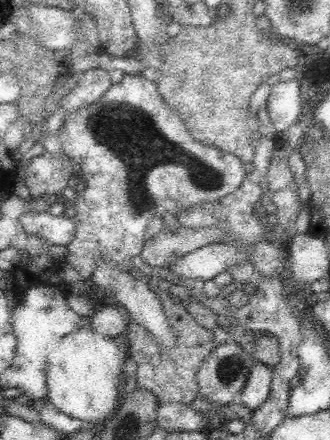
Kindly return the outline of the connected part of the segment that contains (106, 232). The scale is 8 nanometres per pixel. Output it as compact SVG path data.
M135 73L134 75L125 74L120 82L112 85L110 90L98 98L98 100L82 108L78 108L76 112L72 112L70 116L66 117L64 124L61 125L56 134L62 142L63 153L69 156L76 164L80 165L80 175L85 180L87 186L81 194L74 199L74 203L76 203L76 214L74 217L76 217L77 234L75 240L72 240L72 243L67 247L67 254L64 259L64 262L72 265L83 279L93 277L95 268L98 266L100 260L114 260L117 264L120 264L123 270L133 270L133 259L143 252L143 246L145 245L144 235L150 220L156 216L173 218L174 215L178 211L183 210L184 207L194 207L195 204L198 203L208 208L212 206L216 207L219 198L240 188L249 169L247 162L233 155L231 152L222 152L219 148L201 143L192 138L192 135L188 133L184 119L180 116L180 111L172 109L164 100L164 97L157 91L155 81L146 79L142 73Z

